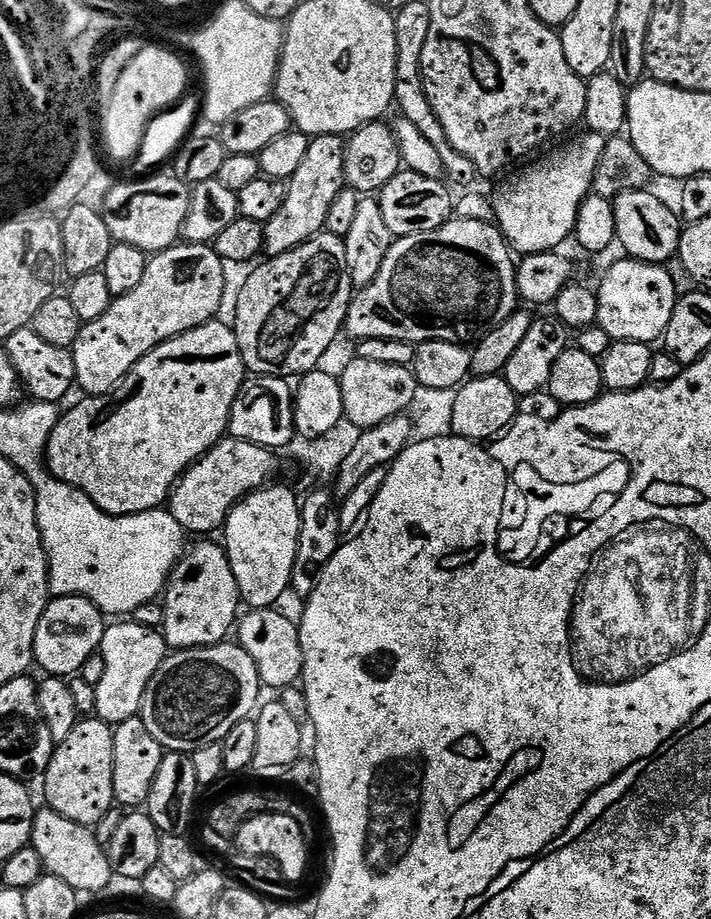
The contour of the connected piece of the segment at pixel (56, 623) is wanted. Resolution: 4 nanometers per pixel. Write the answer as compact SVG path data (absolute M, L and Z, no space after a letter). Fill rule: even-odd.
M59 596L53 597L39 619L38 629L34 636L33 661L35 665L43 669L45 675L70 678L77 675L77 672L99 649L104 632L107 628L106 618L99 608L94 606L88 599L81 596Z

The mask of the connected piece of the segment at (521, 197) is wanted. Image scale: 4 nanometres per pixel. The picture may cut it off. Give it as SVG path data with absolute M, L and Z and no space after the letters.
M585 131L583 135L562 145L557 152L542 157L537 164L525 163L525 168L509 180L499 181L496 196L491 197L494 220L504 239L517 253L559 249L559 244L575 233L580 203L593 191L592 179L606 143L606 137L597 132Z

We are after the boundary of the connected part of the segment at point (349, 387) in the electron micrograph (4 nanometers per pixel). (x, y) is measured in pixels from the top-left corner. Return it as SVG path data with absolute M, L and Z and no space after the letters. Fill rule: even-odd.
M352 358L352 361L345 366L344 373L340 372L338 377L342 390L344 415L360 429L376 427L388 419L407 413L413 407L412 399L417 383L411 367L390 366Z

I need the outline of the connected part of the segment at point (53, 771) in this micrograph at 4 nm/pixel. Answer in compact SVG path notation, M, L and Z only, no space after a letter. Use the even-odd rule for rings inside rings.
M81 718L65 740L52 749L48 768L42 773L44 801L62 818L95 826L116 804L114 794L114 728L99 718Z

